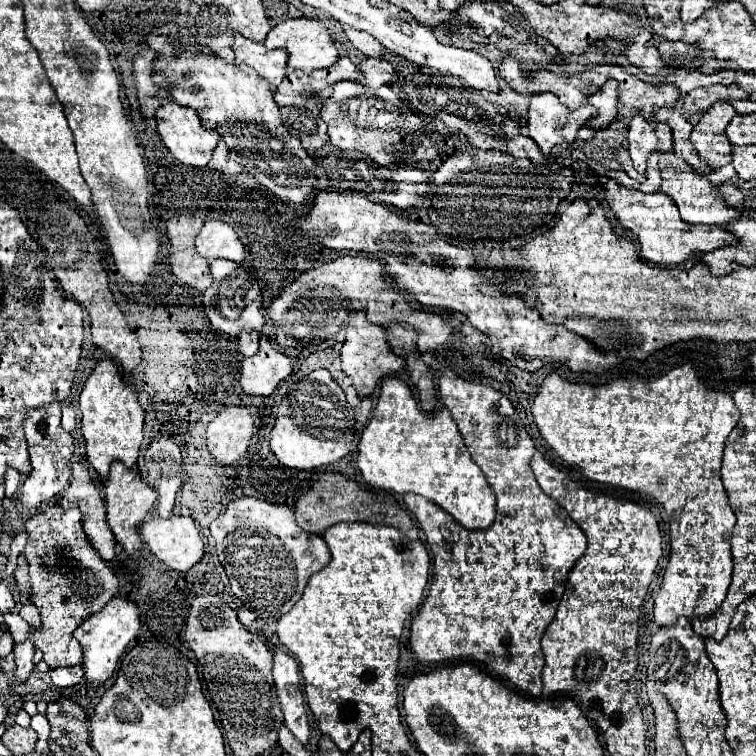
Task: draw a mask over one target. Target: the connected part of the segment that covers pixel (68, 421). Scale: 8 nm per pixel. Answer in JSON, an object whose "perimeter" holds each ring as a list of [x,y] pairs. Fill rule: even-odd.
{"perimeter":[[[62,404],[62,428],[68,432],[76,430],[76,412],[70,404]]]}

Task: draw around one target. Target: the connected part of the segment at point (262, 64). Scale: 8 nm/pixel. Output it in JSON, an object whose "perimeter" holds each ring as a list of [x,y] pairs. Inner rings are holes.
{"perimeter":[[[242,34],[234,36],[236,64],[246,64],[258,72],[264,80],[270,82],[270,88],[274,90],[288,72],[288,54],[284,50],[268,50],[264,44],[252,42],[244,38]]]}

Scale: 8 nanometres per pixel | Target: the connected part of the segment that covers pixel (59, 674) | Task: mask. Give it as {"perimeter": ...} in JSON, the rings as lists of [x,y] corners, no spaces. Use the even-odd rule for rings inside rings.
{"perimeter":[[[66,666],[66,668],[54,668],[50,672],[52,684],[58,688],[66,688],[66,686],[74,686],[80,678],[84,676],[84,668],[78,666]]]}

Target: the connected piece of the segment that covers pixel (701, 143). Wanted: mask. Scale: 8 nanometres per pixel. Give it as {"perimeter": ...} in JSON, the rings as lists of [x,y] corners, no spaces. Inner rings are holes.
{"perimeter":[[[714,102],[704,114],[702,120],[694,126],[690,142],[696,146],[698,156],[710,168],[722,168],[730,162],[732,146],[726,140],[726,124],[736,116],[734,108],[728,102]]]}

